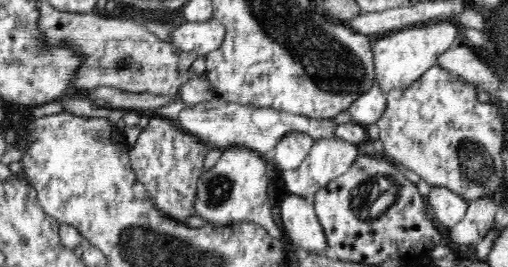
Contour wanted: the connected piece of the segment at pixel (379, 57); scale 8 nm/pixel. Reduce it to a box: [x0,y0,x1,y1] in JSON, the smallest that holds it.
[371,19,458,94]

